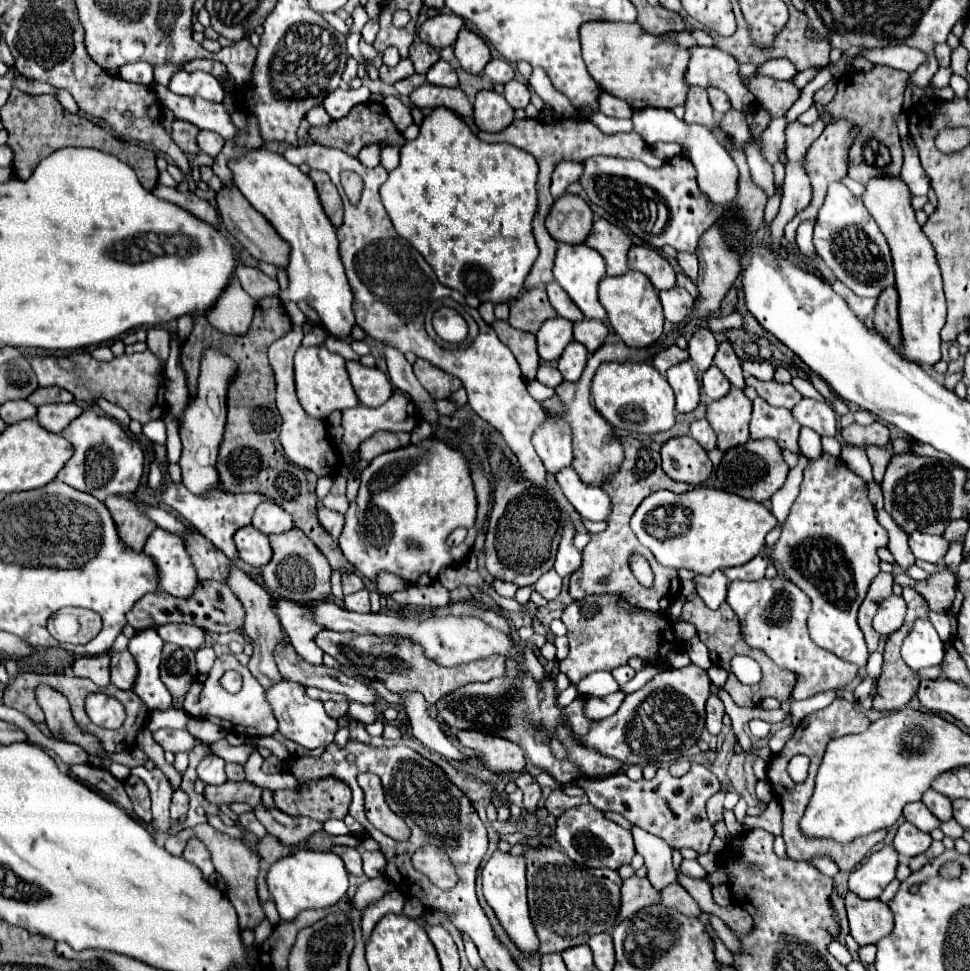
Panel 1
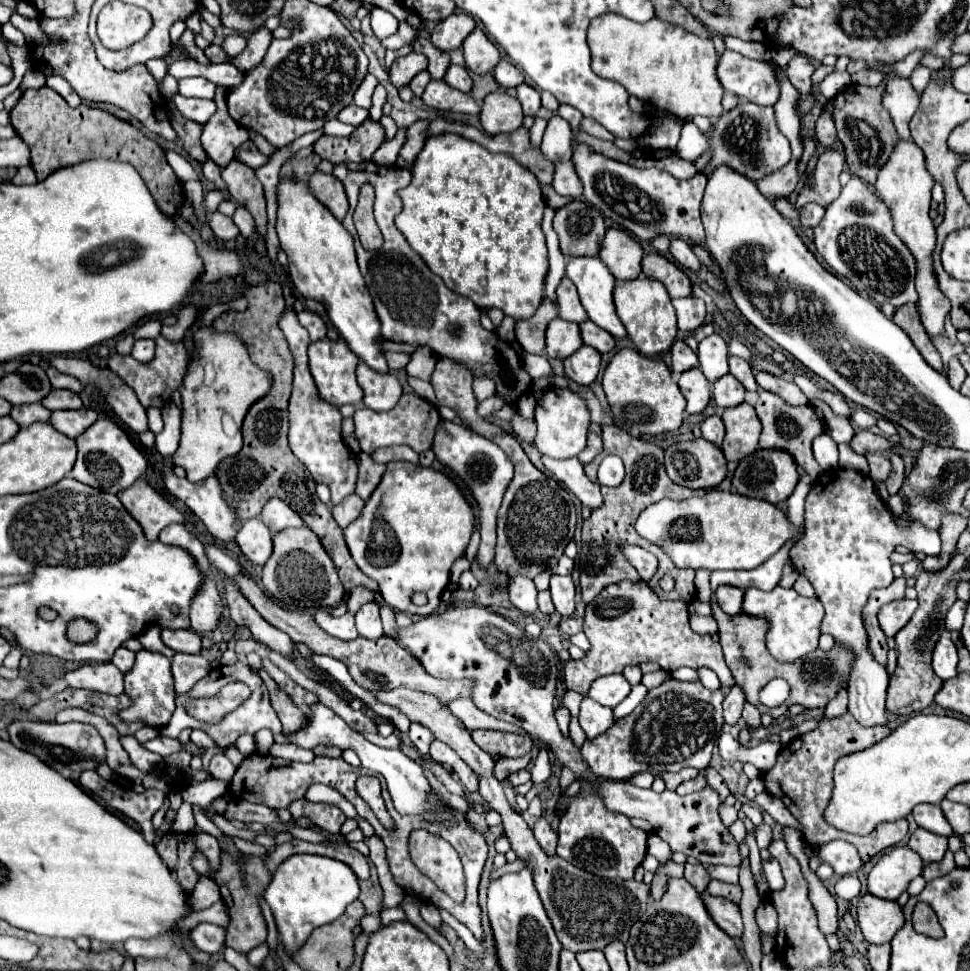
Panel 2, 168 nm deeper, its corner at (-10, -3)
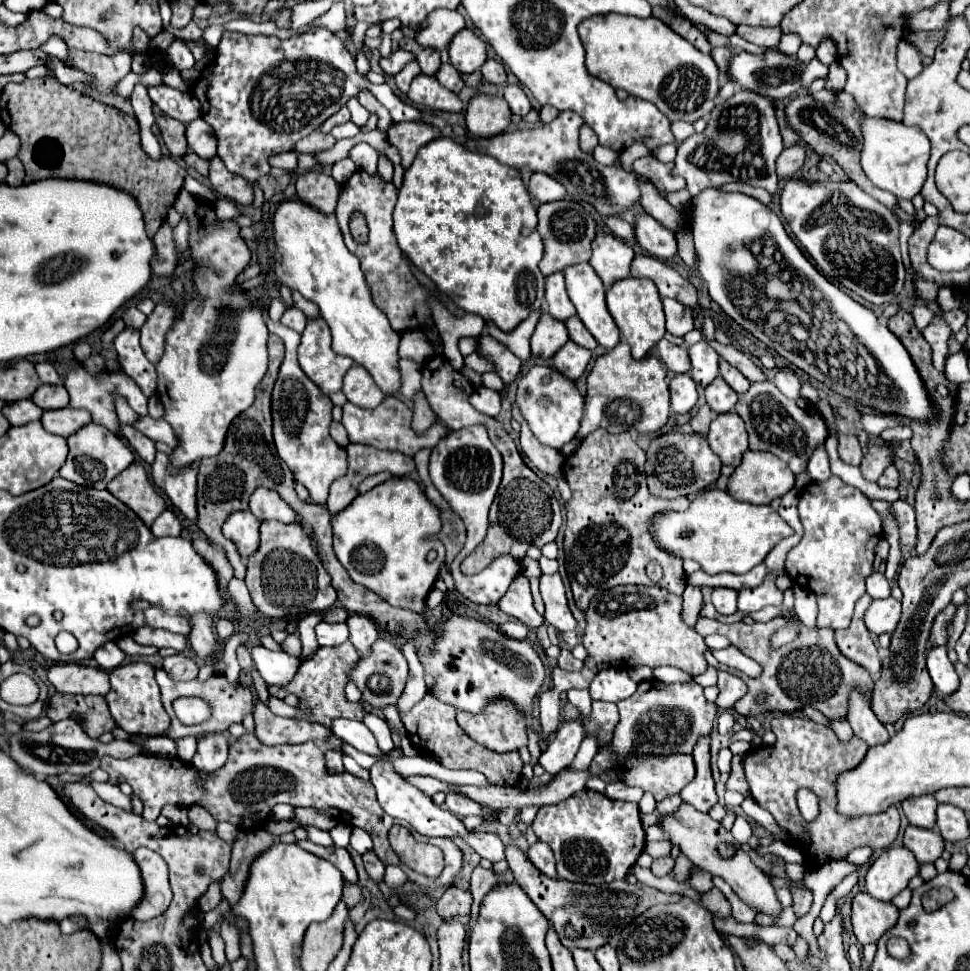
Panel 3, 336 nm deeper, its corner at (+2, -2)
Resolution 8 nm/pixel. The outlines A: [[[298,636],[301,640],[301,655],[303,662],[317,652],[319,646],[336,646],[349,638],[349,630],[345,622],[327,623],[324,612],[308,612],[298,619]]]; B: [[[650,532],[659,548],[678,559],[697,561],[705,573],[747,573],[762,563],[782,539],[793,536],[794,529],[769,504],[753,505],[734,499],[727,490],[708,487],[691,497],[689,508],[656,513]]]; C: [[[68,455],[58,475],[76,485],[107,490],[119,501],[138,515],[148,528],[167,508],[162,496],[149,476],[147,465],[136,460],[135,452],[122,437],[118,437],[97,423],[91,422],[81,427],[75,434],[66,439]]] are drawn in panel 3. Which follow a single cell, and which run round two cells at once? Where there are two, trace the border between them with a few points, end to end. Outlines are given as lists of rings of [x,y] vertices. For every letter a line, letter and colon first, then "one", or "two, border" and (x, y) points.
A: two, border (323, 621), (314, 627), (315, 638), (320, 645)
B: one
C: two, border (135, 459), (106, 485), (106, 489)

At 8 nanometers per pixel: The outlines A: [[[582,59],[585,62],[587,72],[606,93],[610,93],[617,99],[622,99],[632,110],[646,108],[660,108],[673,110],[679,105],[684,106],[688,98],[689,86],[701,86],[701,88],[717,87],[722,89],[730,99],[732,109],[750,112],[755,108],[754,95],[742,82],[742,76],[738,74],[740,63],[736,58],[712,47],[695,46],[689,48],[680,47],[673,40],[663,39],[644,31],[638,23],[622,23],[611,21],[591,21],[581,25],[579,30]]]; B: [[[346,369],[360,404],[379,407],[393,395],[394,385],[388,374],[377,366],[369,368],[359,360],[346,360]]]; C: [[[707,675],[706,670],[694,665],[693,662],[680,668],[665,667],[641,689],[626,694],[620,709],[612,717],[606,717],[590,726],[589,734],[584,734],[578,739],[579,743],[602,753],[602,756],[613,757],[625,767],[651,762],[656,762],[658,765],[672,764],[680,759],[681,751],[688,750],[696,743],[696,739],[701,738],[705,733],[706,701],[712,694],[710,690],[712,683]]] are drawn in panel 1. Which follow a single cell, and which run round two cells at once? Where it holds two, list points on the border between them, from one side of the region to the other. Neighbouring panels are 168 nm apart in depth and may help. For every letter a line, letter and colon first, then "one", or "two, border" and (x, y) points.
A: two, border (689, 49), (687, 68), (683, 73), (683, 81), (688, 86)
B: one
C: one

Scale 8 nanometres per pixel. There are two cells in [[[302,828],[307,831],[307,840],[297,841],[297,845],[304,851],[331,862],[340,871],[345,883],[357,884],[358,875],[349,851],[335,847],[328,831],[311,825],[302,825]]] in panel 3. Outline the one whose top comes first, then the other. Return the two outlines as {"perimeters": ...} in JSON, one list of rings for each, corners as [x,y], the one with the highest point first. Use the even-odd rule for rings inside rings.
{"perimeters":[[[[302,825],[302,828],[307,831],[307,840],[311,840],[312,843],[322,845],[325,847],[334,846],[332,837],[328,831],[323,831],[311,825]]],[[[311,840],[297,841],[297,845],[321,859],[331,862],[342,874],[343,880],[348,884],[357,884],[358,875],[353,863],[353,859],[346,848],[337,848],[335,846],[325,847],[312,843]]]]}

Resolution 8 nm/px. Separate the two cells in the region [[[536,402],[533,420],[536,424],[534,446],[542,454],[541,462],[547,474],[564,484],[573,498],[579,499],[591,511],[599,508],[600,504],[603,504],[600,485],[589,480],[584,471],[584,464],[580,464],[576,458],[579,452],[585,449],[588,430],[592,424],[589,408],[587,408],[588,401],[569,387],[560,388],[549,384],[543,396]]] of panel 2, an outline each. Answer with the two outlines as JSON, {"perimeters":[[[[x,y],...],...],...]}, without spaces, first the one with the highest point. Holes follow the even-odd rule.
{"perimeters":[[[[549,384],[543,396],[536,402],[533,420],[536,424],[534,446],[540,454],[556,460],[577,457],[579,452],[585,449],[588,430],[592,424],[589,408],[587,408],[588,401],[569,387],[560,388]]],[[[542,455],[541,462],[543,462],[547,474],[564,484],[564,487],[572,493],[573,498],[579,499],[591,511],[603,504],[600,485],[589,480],[584,471],[584,464],[580,464],[576,457],[556,460],[556,458]]]]}

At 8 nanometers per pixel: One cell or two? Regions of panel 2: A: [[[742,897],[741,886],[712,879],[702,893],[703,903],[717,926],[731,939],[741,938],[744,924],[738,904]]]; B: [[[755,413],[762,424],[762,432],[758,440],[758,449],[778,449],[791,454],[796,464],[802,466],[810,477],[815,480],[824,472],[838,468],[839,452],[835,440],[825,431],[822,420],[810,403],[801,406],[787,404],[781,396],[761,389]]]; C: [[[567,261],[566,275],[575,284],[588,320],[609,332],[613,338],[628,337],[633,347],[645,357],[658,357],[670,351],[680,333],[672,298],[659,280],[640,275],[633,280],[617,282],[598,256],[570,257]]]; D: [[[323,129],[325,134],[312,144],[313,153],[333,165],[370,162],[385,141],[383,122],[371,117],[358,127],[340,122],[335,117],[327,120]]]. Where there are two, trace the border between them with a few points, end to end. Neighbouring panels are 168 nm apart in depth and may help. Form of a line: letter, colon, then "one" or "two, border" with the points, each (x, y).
A: two, border (706, 891), (713, 895), (730, 899), (737, 905)
B: two, border (825, 433), (821, 433), (811, 443), (814, 460), (824, 471)
C: two, border (617, 282), (613, 286), (613, 302), (616, 314), (628, 336)
D: two, border (356, 127), (346, 136), (324, 135)

